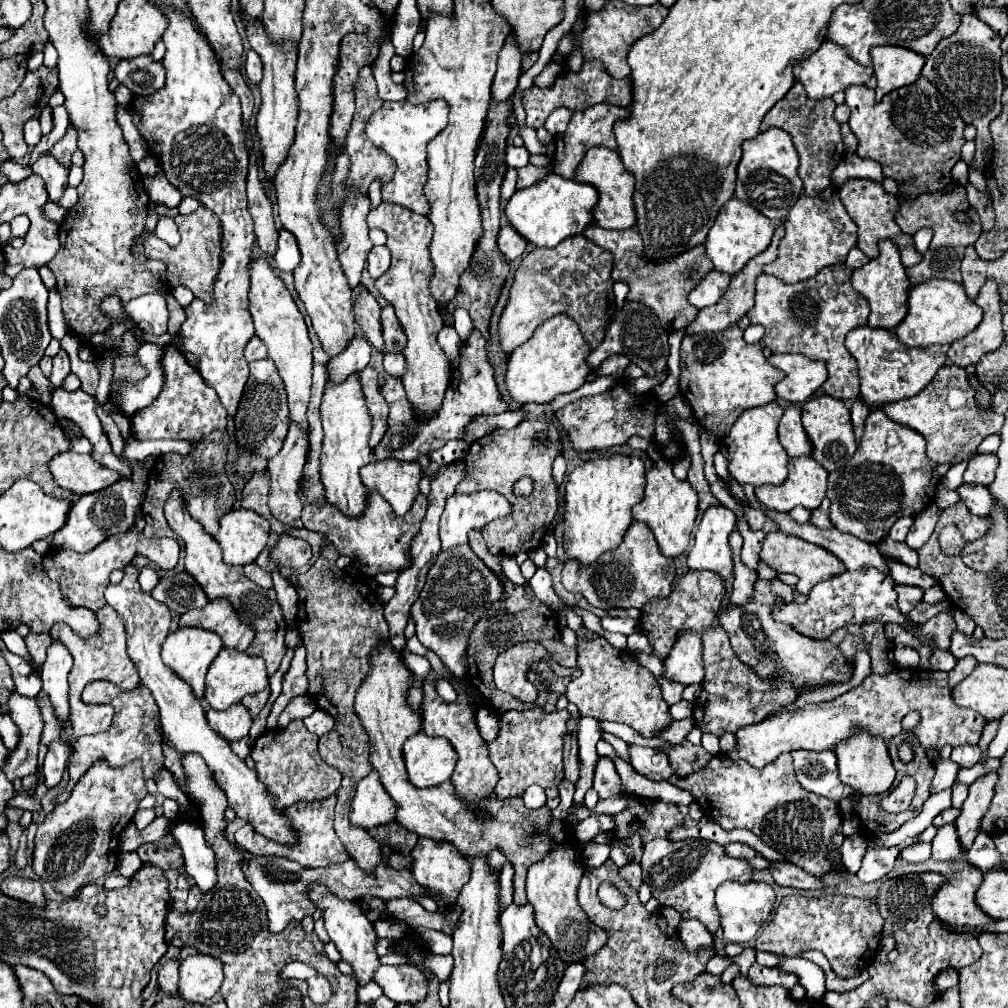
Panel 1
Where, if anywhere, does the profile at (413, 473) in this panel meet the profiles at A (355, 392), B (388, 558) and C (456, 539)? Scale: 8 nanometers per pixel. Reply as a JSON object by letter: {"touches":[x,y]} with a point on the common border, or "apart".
{"A":{"touches":[360,476]},"B":{"touches":[391,506]},"C":"apart"}

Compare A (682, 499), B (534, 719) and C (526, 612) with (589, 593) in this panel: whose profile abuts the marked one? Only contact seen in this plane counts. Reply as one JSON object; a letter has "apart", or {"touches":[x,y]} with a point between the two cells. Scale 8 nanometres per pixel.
{"A":{"touches":[654,538]},"B":"apart","C":"apart"}

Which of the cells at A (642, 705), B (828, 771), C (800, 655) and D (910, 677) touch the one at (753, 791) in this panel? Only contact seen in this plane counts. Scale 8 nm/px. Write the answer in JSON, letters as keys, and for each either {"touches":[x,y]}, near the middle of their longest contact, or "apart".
{"A":"apart","B":{"touches":[808,789]},"C":"apart","D":{"touches":[754,765]}}

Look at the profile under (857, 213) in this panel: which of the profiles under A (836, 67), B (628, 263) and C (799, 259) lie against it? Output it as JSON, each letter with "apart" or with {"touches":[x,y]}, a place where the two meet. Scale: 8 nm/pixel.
{"A":"apart","B":"apart","C":{"touches":[848,214]}}

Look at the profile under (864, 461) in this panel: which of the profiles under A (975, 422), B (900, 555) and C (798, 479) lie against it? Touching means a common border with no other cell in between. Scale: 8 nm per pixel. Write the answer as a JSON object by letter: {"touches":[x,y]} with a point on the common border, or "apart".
{"A":{"touches":[911,429]},"B":{"touches":[882,539]},"C":{"touches":[827,484]}}

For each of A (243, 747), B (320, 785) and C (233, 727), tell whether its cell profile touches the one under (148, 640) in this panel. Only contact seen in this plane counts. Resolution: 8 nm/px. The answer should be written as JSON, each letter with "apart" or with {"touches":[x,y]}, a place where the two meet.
{"A":{"touches":[235,753]},"B":{"touches":[265,791]},"C":{"touches":[212,729]}}

